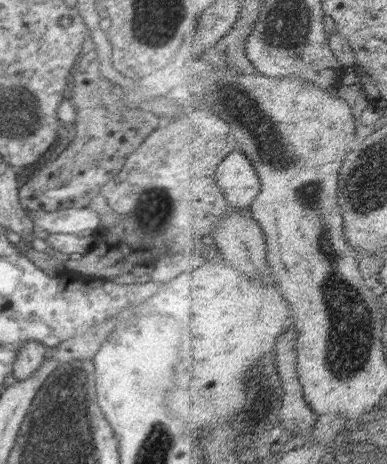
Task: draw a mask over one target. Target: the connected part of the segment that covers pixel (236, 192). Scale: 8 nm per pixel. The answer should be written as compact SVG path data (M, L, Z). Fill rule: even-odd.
M241 145L222 163L218 178L231 209L251 210L263 190L261 177Z

